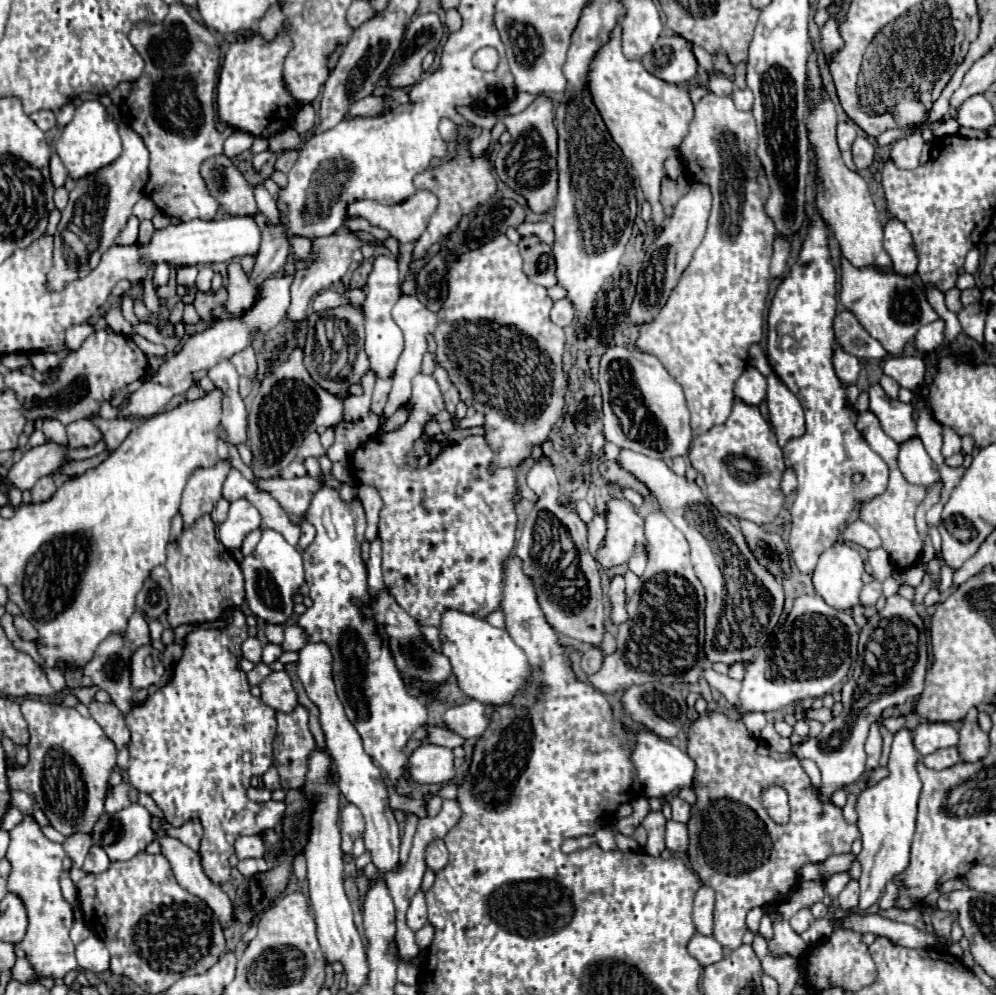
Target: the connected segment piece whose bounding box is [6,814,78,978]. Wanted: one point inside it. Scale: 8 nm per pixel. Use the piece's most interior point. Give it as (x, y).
(36, 862)

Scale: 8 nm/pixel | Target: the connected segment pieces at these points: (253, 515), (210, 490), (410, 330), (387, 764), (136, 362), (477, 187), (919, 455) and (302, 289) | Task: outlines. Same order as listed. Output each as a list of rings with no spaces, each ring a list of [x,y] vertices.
[[[240,498],[230,504],[228,518],[218,526],[218,540],[232,552],[242,546],[248,532],[260,526],[260,512],[246,500]]]
[[[220,460],[214,468],[198,468],[182,494],[180,514],[184,528],[192,526],[200,516],[212,512],[214,504],[222,498],[222,482],[230,470],[228,460]]]
[[[414,294],[402,296],[402,298],[396,302],[396,306],[394,306],[394,310],[392,310],[392,318],[394,318],[394,322],[400,326],[400,330],[404,332],[404,352],[402,352],[398,364],[396,364],[396,374],[394,374],[392,392],[390,392],[388,402],[386,402],[386,406],[384,406],[384,412],[382,412],[382,414],[388,414],[388,418],[390,418],[400,406],[404,406],[404,404],[408,402],[410,390],[412,390],[412,378],[414,378],[418,372],[421,372],[422,359],[425,354],[424,348],[426,348],[426,336],[428,336],[428,334],[434,334],[434,330],[436,330],[436,326],[438,326],[438,314],[432,312],[432,310],[428,310]]]
[[[322,484],[318,492],[314,494],[310,508],[306,512],[306,520],[314,524],[316,528],[316,538],[314,542],[304,550],[304,570],[306,570],[306,584],[310,586],[310,598],[312,598],[312,608],[308,608],[300,620],[298,626],[304,628],[310,636],[310,642],[326,642],[332,650],[334,662],[332,662],[332,672],[334,672],[334,684],[340,702],[346,708],[348,720],[354,724],[358,730],[364,750],[368,756],[376,760],[376,764],[386,772],[388,780],[396,786],[396,792],[402,796],[412,794],[412,786],[406,778],[408,772],[408,756],[404,754],[404,748],[410,740],[410,736],[428,722],[428,710],[424,702],[416,696],[410,696],[404,680],[400,678],[396,664],[392,660],[392,654],[388,654],[388,648],[384,648],[382,640],[376,634],[376,624],[372,620],[366,620],[358,608],[352,604],[352,598],[358,598],[362,602],[368,602],[368,590],[366,590],[366,566],[360,558],[360,544],[364,540],[364,530],[366,530],[366,520],[364,520],[364,508],[360,500],[352,500],[350,504],[342,504],[338,490],[330,488],[328,484]]]
[[[100,330],[88,336],[76,352],[64,358],[60,366],[60,374],[52,386],[46,386],[44,382],[36,382],[32,376],[22,374],[20,370],[6,374],[4,380],[6,380],[6,386],[18,394],[20,410],[28,420],[56,418],[64,426],[68,426],[76,420],[82,420],[98,412],[104,400],[110,400],[114,392],[142,378],[146,370],[148,370],[146,356],[128,336]]]
[[[458,144],[458,156],[438,168],[430,168],[428,172],[424,174],[418,174],[414,178],[414,186],[418,190],[430,190],[438,196],[440,204],[438,204],[438,210],[436,214],[432,216],[428,228],[424,230],[424,234],[416,240],[416,246],[414,246],[414,252],[412,252],[412,260],[420,260],[428,254],[428,250],[438,242],[442,240],[444,236],[448,236],[456,224],[460,222],[460,218],[464,214],[470,214],[476,206],[488,202],[494,194],[496,194],[496,180],[492,176],[492,166],[490,162],[482,156],[478,160],[470,158],[470,154],[466,152],[464,144]]]
[[[912,438],[904,444],[900,444],[900,454],[898,454],[898,468],[904,474],[904,478],[912,484],[930,488],[940,480],[940,474],[926,454],[920,438]]]
[[[340,228],[334,236],[316,238],[314,240],[312,264],[304,266],[302,262],[297,262],[295,265],[295,277],[290,289],[291,302],[288,309],[288,316],[294,322],[300,322],[300,320],[306,318],[306,308],[308,308],[308,304],[310,304],[314,294],[318,294],[320,290],[328,288],[332,282],[338,282],[346,274],[346,270],[348,270],[348,266],[352,262],[352,252],[356,248],[360,248],[360,246],[362,246],[362,242],[358,238],[354,238],[352,234],[348,234],[346,228]]]

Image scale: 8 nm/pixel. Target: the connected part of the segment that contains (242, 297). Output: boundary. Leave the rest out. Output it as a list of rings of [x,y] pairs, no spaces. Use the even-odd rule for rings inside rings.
[[[230,262],[230,264],[226,266],[226,278],[228,278],[228,284],[226,284],[228,302],[226,302],[224,308],[226,308],[230,314],[238,316],[238,314],[242,314],[244,310],[248,310],[248,308],[254,304],[258,288],[248,284],[246,272],[242,270],[240,264],[234,264],[234,262]]]

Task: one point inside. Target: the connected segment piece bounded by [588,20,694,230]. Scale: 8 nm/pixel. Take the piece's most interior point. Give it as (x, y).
(647, 118)

